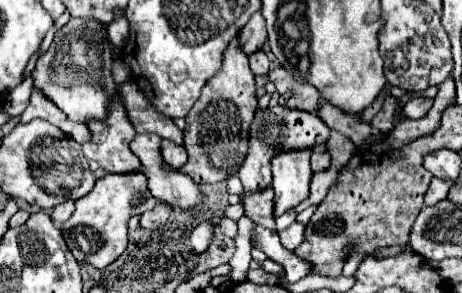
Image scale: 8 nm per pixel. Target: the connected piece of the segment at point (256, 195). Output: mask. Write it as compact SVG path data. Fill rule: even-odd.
M271 186L261 190L261 192L243 192L239 196L245 216L249 216L255 224L261 224L265 228L275 228L275 218L273 218L273 190Z

